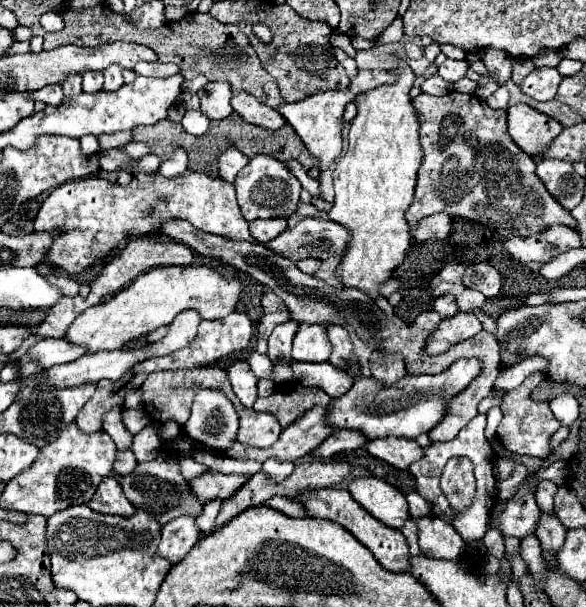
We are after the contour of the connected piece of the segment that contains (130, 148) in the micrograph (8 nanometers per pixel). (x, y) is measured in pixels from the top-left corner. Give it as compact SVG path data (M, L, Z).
M131 141L131 143L127 143L127 145L123 145L123 147L117 147L119 151L123 151L123 153L127 153L129 157L143 157L143 155L147 155L149 153L149 149L147 149L147 145L143 145L143 143L135 143L135 141Z

